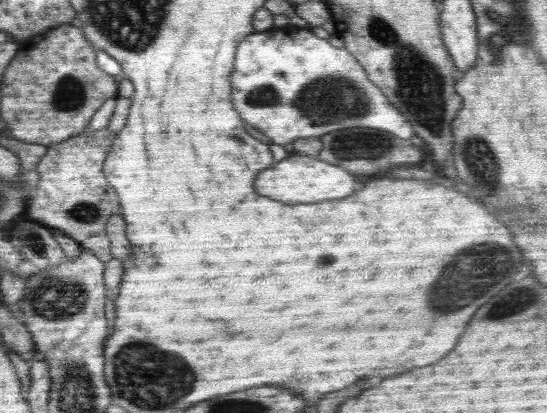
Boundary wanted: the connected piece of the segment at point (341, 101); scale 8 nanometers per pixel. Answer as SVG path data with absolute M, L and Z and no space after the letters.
M286 26L249 34L238 44L229 81L231 103L242 121L282 146L299 137L321 137L347 127L377 127L401 139L415 134L401 113L367 79L353 55L344 47L333 47L319 39L311 30Z

